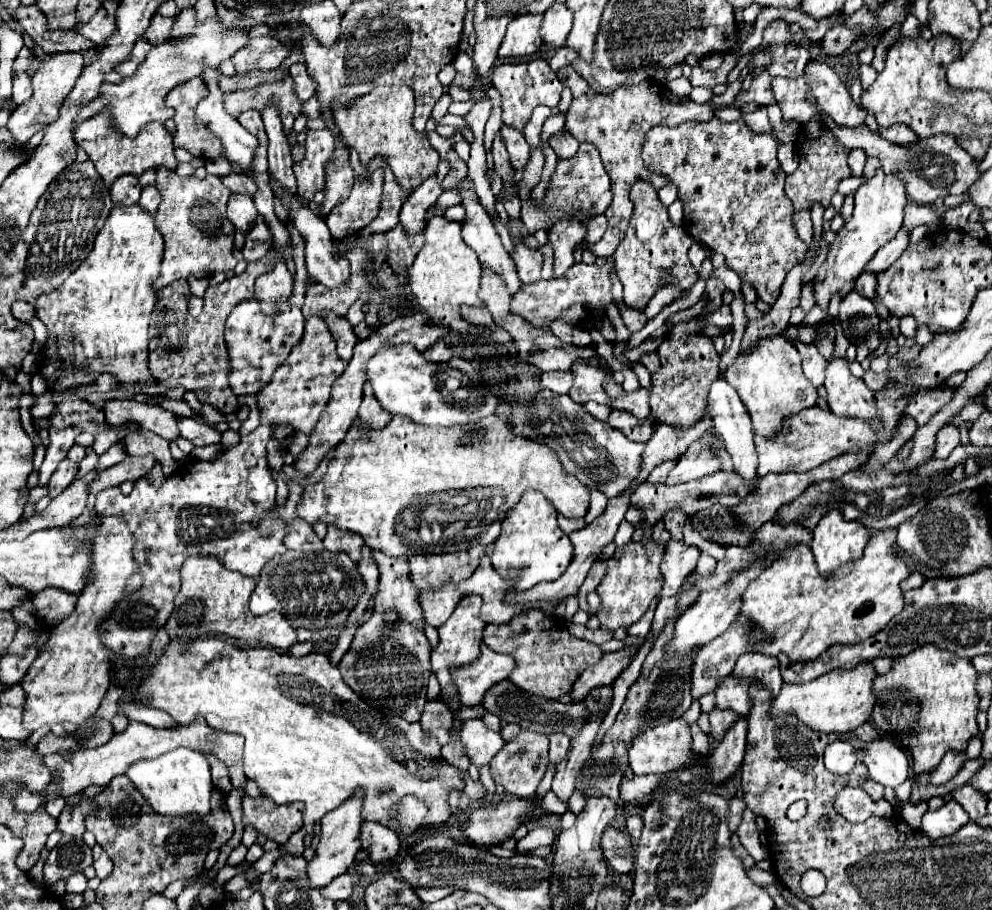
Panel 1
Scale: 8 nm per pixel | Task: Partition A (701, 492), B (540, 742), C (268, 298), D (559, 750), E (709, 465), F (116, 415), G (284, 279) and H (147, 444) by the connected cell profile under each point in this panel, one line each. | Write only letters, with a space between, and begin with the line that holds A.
A
B
C G
D
E
F
H

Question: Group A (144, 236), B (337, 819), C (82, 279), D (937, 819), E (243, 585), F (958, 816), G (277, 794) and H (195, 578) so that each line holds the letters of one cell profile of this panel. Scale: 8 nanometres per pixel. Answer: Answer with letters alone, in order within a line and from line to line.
A C
B
D F
E H
G

